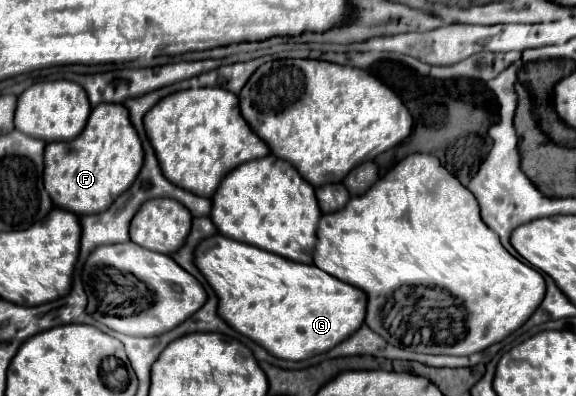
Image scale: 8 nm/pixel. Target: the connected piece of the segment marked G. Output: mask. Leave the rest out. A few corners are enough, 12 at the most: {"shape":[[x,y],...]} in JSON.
{"shape":[[222,234],[194,262],[218,314],[296,362],[364,324],[366,292]]}

